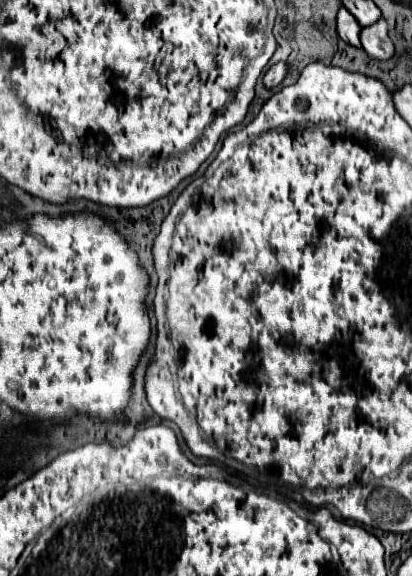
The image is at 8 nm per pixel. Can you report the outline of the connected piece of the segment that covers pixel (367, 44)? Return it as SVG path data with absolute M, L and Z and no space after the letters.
M381 19L373 27L365 27L361 31L361 43L369 57L385 61L393 57L393 41L387 35L387 23Z

